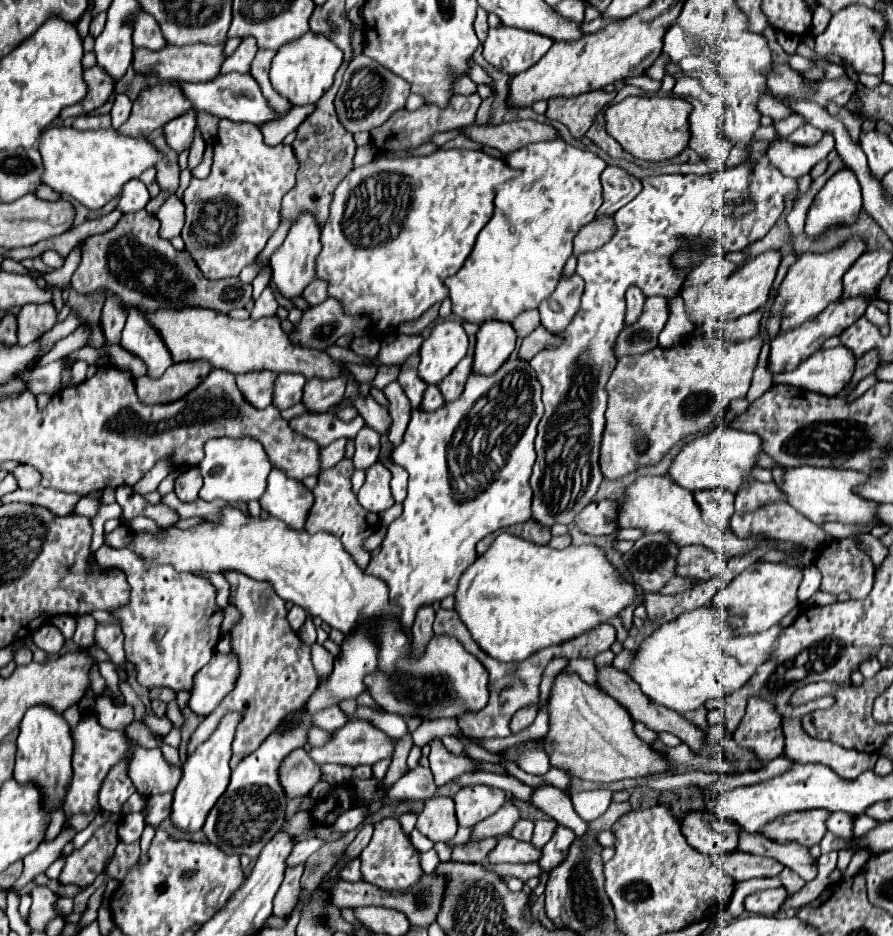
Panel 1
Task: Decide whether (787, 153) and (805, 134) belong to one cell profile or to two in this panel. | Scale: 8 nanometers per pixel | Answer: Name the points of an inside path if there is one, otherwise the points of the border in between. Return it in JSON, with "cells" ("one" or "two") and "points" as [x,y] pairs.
{"cells":"two","points":[[786,139],[791,144],[798,144],[799,146],[812,146],[818,144],[824,135]]}

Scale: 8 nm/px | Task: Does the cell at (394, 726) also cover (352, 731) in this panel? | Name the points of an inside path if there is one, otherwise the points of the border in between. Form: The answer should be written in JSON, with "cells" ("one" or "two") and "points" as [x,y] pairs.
{"cells":"two","points":[[348,721],[367,721],[377,730],[387,734],[389,738],[396,739]]}

